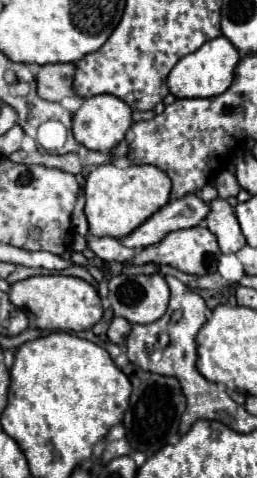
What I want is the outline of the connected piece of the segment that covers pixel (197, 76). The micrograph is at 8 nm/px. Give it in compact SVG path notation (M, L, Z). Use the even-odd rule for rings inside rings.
M219 36L215 40L205 42L197 52L183 56L173 70L167 76L166 84L169 92L175 98L213 98L223 94L231 82L233 82L233 72L239 62L241 54L231 48L231 42L225 36Z

